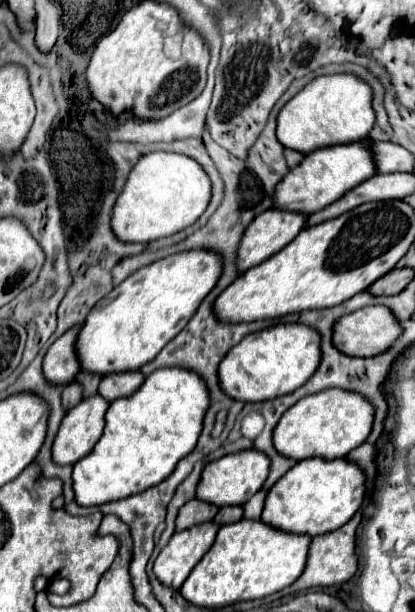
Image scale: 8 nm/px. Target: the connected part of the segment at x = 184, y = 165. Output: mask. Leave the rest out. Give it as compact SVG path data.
M155 151L147 153L139 159L133 167L123 193L119 195L111 227L113 233L121 241L153 241L159 237L173 235L189 225L193 225L211 201L211 179L205 169L187 155L169 153L169 151Z

